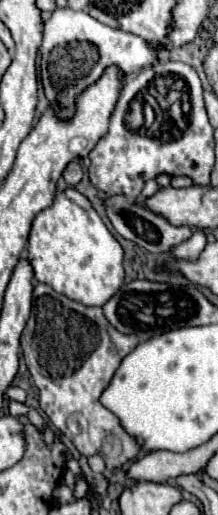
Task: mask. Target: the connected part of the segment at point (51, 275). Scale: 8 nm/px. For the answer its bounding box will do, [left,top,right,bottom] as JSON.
[28,189,124,307]

